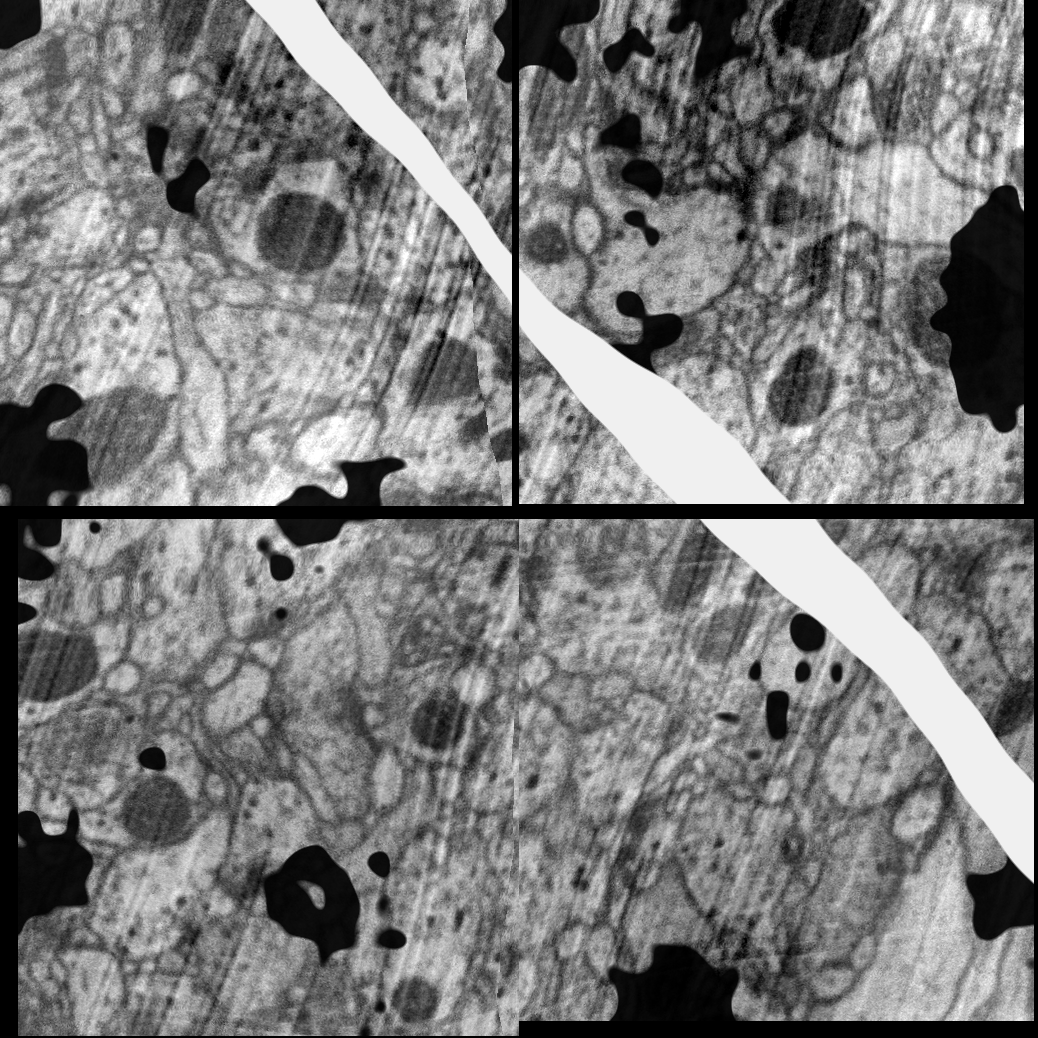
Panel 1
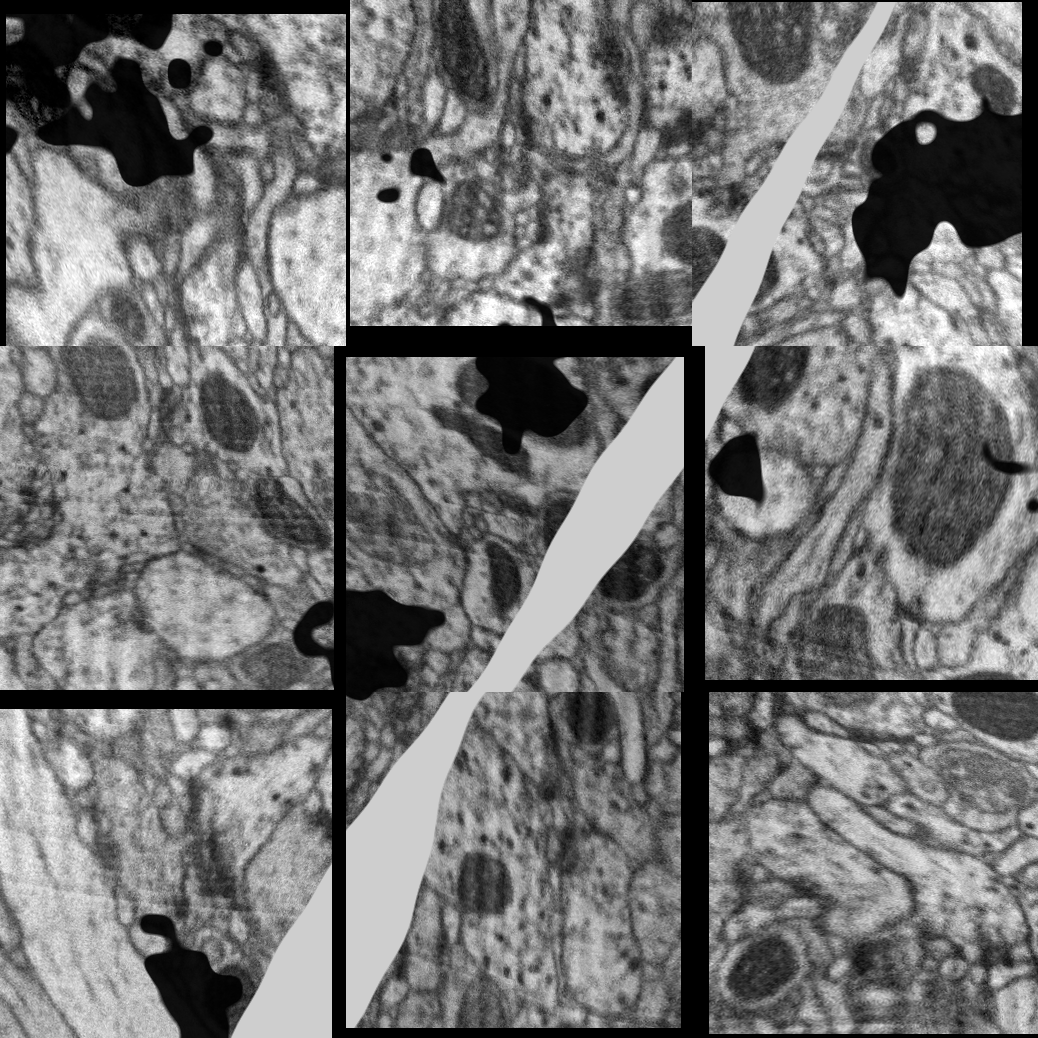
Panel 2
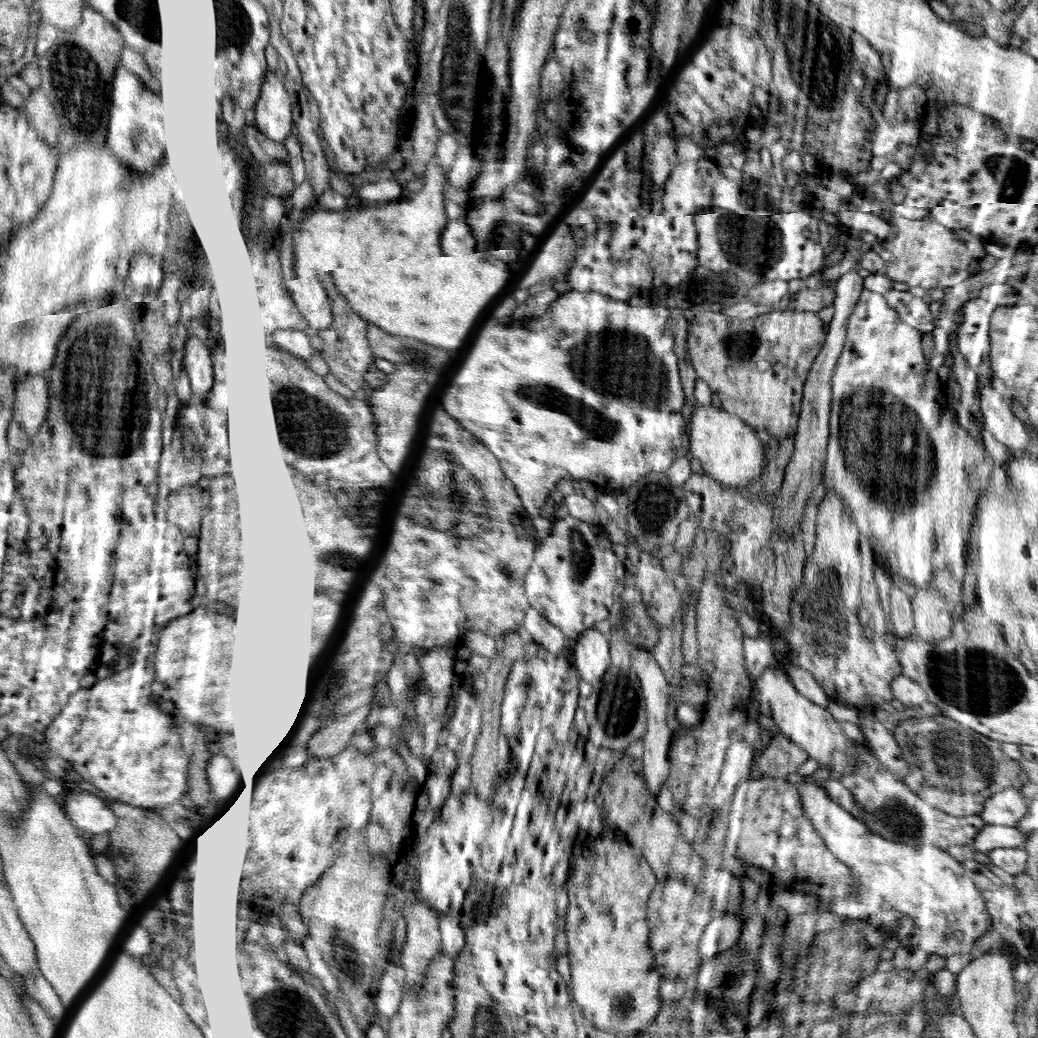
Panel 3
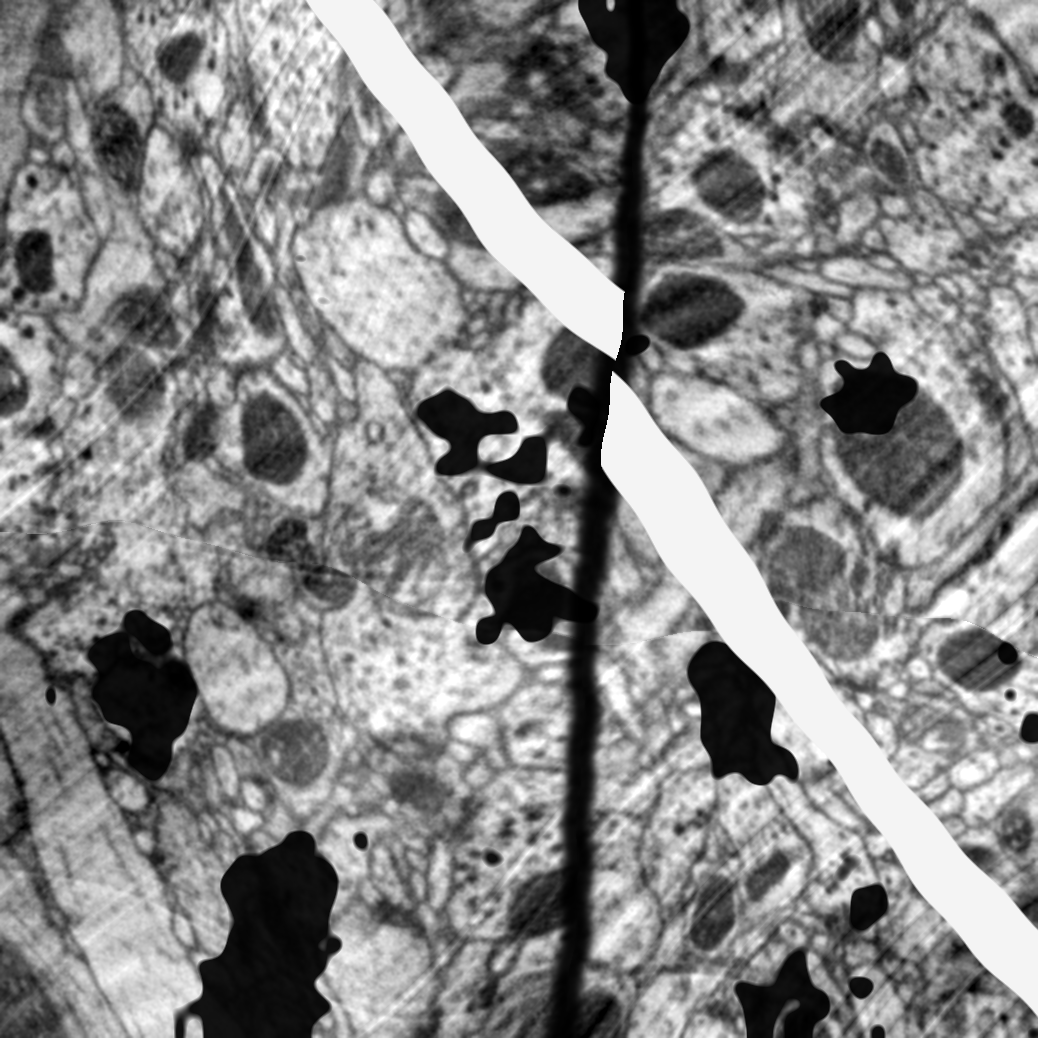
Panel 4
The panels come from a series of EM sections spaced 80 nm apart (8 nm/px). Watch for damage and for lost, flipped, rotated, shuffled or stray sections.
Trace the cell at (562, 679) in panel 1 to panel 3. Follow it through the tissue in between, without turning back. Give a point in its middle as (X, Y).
(483, 761)

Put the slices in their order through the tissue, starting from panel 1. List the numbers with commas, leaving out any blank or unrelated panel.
1, 3, 2, 4

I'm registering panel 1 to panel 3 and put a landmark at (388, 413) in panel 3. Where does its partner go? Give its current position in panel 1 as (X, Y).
(724, 393)

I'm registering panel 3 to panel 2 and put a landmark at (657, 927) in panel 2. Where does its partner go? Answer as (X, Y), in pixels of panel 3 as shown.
(676, 938)

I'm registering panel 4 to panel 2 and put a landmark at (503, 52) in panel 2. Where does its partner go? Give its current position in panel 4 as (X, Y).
(517, 5)

